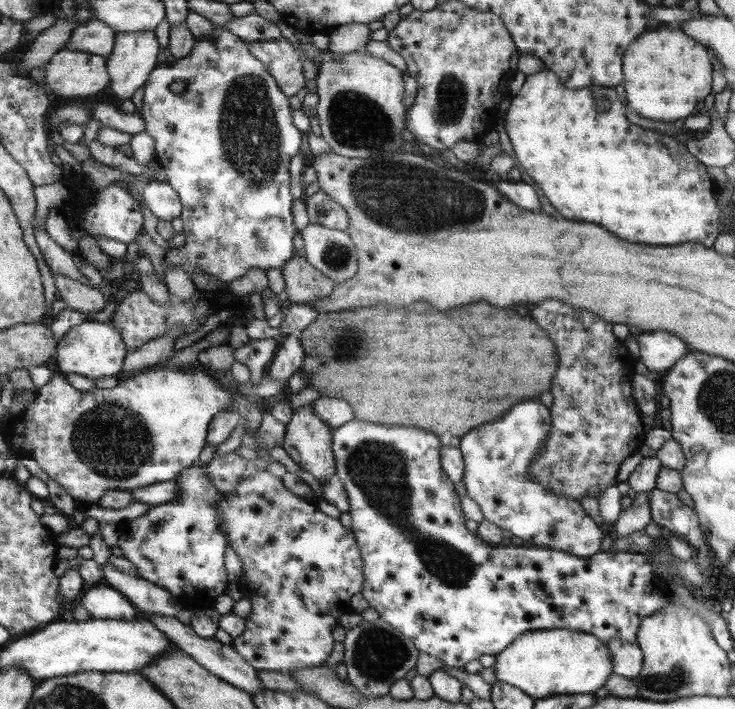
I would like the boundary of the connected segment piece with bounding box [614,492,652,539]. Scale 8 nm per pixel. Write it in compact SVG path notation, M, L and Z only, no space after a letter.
M646 492L638 493L632 504L620 514L618 521L614 524L617 533L615 538L626 538L634 532L644 531L650 522L652 520L649 494Z

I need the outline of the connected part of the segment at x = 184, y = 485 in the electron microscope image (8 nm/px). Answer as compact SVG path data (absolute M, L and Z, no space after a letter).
M190 466L174 480L178 483L181 494L177 500L152 506L151 510L129 522L120 522L117 525L120 537L118 547L122 549L123 558L131 562L136 568L139 578L164 587L175 597L193 596L198 601L197 607L204 609L212 607L217 596L222 596L228 586L226 570L224 570L224 550L229 546L227 535L223 532L220 517L215 508L215 502L220 492L216 486L206 478L205 466Z

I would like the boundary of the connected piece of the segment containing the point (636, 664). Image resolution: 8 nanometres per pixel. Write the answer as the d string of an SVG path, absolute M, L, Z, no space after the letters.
M614 638L607 643L612 655L612 673L636 680L644 664L644 653L637 642L629 644Z

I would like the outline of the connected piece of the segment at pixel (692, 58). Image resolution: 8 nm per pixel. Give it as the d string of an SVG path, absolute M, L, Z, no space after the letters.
M669 24L668 28L658 28L655 32L642 34L636 40L636 46L632 46L632 50L630 47L628 48L623 58L624 82L622 82L622 86L628 90L626 92L628 104L632 106L632 110L636 114L640 114L642 118L650 118L650 120L659 120L669 124L673 124L680 118L688 118L696 110L696 106L700 102L704 102L706 96L712 92L710 54L706 52L704 46L700 46L695 39L692 40L690 35L682 34L682 30L674 32L672 28L679 28L679 26Z

